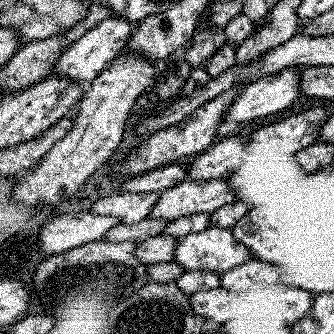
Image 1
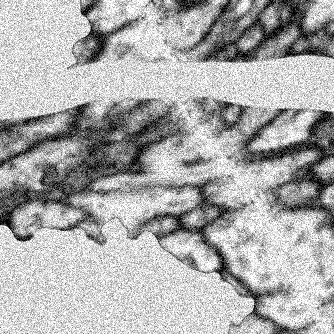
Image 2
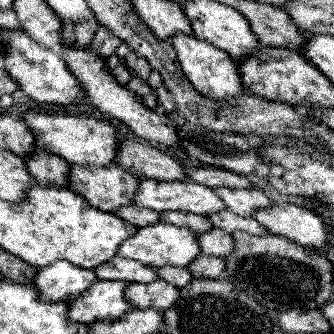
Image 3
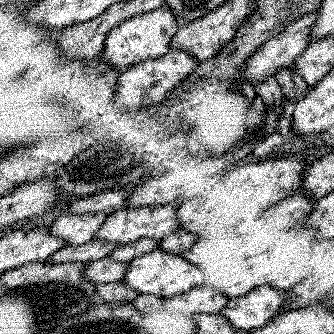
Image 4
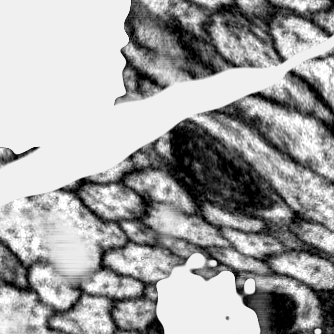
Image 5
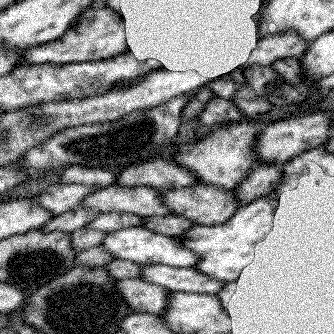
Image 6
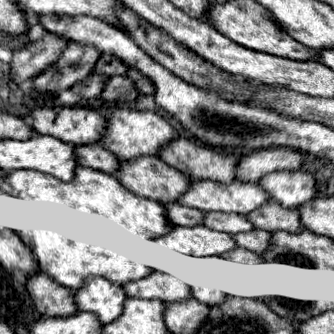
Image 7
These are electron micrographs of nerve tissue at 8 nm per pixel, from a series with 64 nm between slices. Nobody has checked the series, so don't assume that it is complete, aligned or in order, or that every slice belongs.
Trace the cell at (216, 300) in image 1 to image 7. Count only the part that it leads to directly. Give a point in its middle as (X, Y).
(182, 319)

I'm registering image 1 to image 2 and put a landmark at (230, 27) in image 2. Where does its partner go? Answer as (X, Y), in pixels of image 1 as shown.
(216, 23)

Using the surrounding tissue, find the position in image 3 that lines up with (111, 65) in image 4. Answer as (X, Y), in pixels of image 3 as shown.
(238, 47)

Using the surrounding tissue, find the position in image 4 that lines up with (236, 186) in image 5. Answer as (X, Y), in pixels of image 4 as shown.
(90, 174)

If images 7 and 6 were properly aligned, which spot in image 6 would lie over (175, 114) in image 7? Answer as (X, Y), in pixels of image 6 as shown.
(163, 140)

